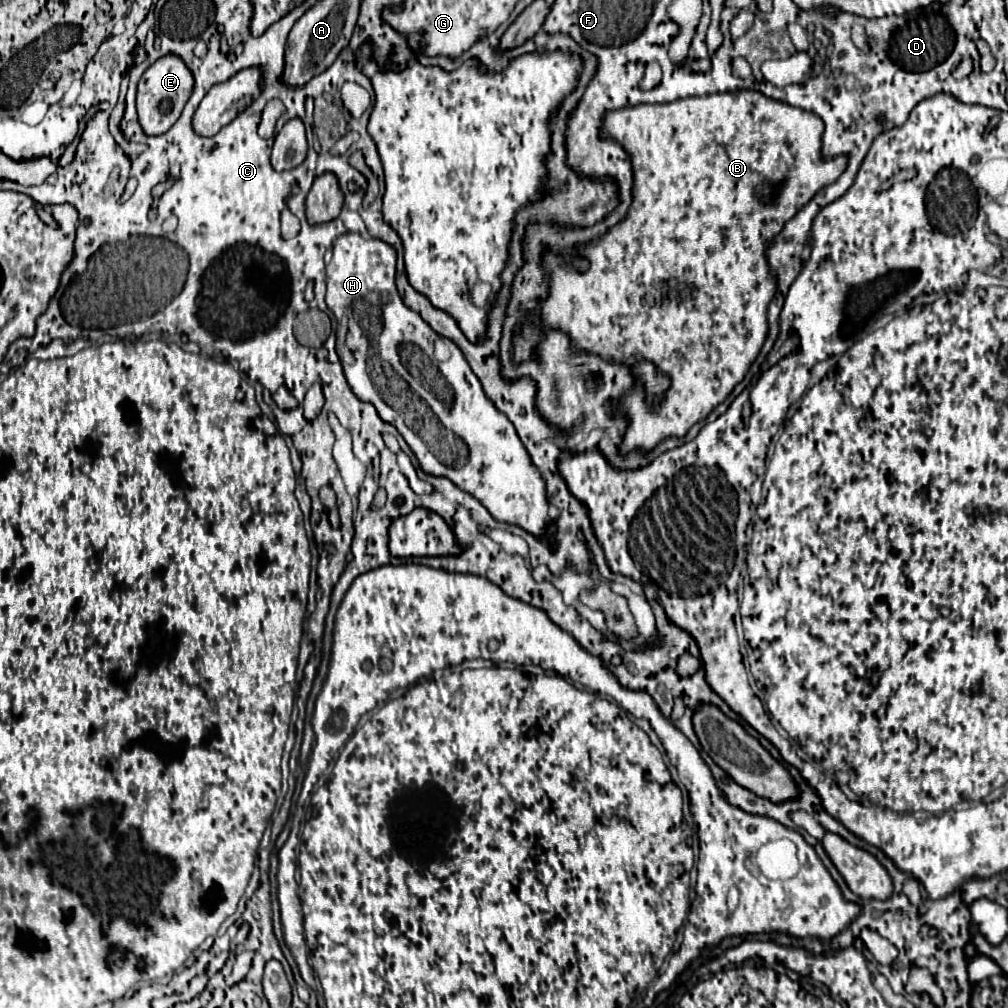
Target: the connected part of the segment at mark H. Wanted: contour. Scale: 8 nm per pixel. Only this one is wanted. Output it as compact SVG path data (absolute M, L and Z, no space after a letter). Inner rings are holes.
M345 233L345 235L337 237L333 243L333 257L327 265L327 297L325 297L325 301L327 301L327 307L335 313L337 321L341 321L343 317L347 319L345 345L353 355L353 363L351 365L343 363L343 371L345 371L349 387L361 401L369 401L371 405L375 405L375 409L383 421L387 421L399 429L399 433L403 435L403 439L407 441L411 451L415 453L415 457L425 473L443 475L443 477L451 479L459 489L477 497L497 521L519 525L525 531L543 537L547 533L547 525L551 523L551 517L549 517L549 503L545 499L545 481L543 481L541 473L531 463L529 453L523 447L521 439L517 437L513 423L503 413L499 413L493 407L493 403L485 397L479 379L471 371L469 363L465 361L465 357L461 355L457 345L453 341L447 341L445 337L437 335L429 327L429 323L425 323L421 319L421 315L417 315L417 311L409 311L409 307L405 307L405 303L397 291L397 285L395 285L395 261L397 261L395 249L391 245L383 243L381 239L363 237L359 233ZM373 341L377 341L377 349L373 347L373 351L371 351Z

